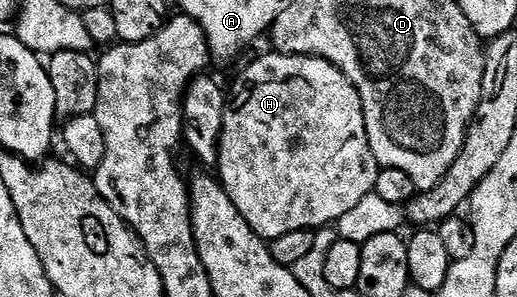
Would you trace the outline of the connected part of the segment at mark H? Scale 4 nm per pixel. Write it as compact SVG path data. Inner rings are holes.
M269 52L256 58L228 89L216 166L216 176L228 191L228 199L236 203L236 211L267 242L288 235L288 231L333 226L340 215L374 192L380 168L368 143L362 100L350 80L319 57Z

